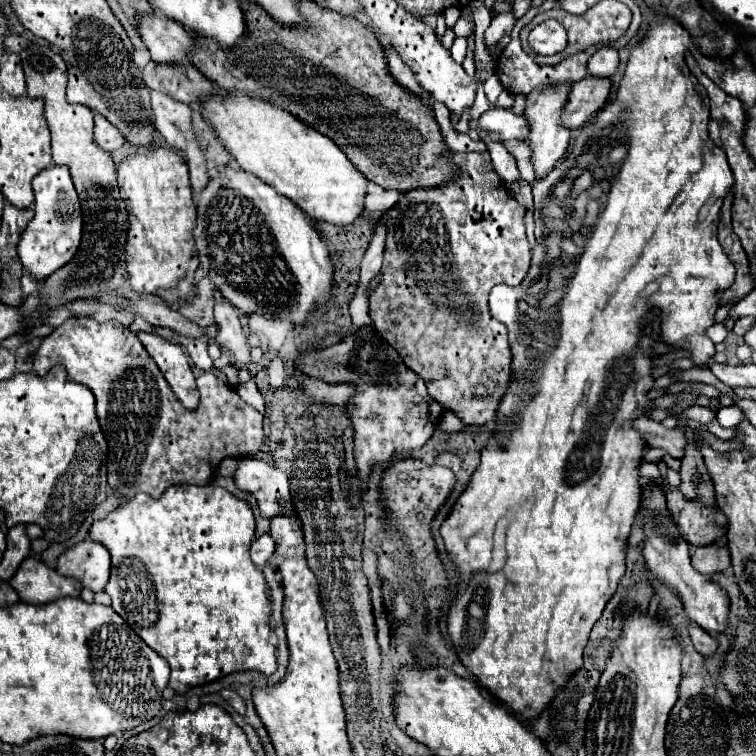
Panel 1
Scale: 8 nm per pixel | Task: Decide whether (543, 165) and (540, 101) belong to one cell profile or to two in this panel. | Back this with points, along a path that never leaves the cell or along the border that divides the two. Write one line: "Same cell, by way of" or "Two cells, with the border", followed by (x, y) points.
Same cell, by way of (548, 139)

